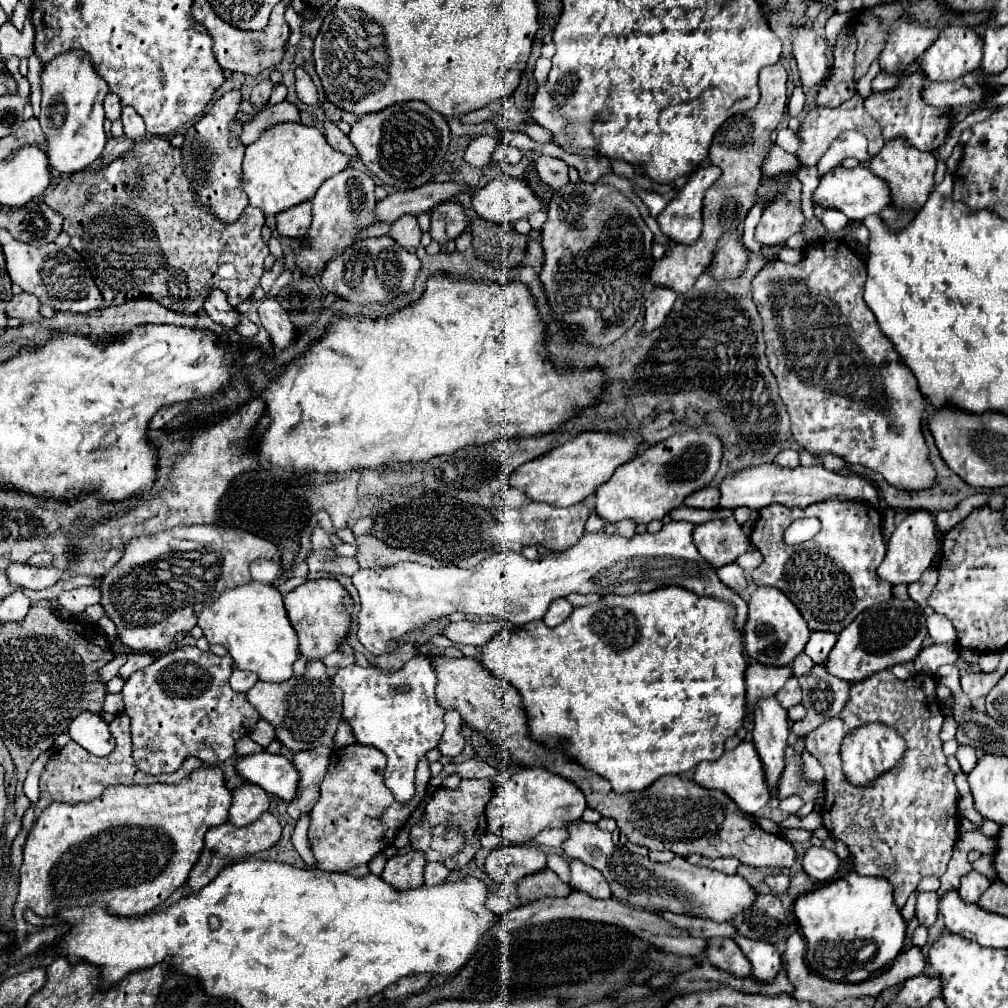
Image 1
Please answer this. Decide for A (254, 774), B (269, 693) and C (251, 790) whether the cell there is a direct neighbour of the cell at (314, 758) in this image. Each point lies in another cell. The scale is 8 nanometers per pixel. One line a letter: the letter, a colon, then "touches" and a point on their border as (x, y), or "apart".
A: touches (298, 779)
B: touches (314, 748)
C: apart

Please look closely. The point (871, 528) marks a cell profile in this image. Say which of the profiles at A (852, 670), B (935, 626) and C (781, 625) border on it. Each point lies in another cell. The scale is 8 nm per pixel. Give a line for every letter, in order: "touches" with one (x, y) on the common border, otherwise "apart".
A: touches (864, 610)
B: apart
C: touches (791, 602)

